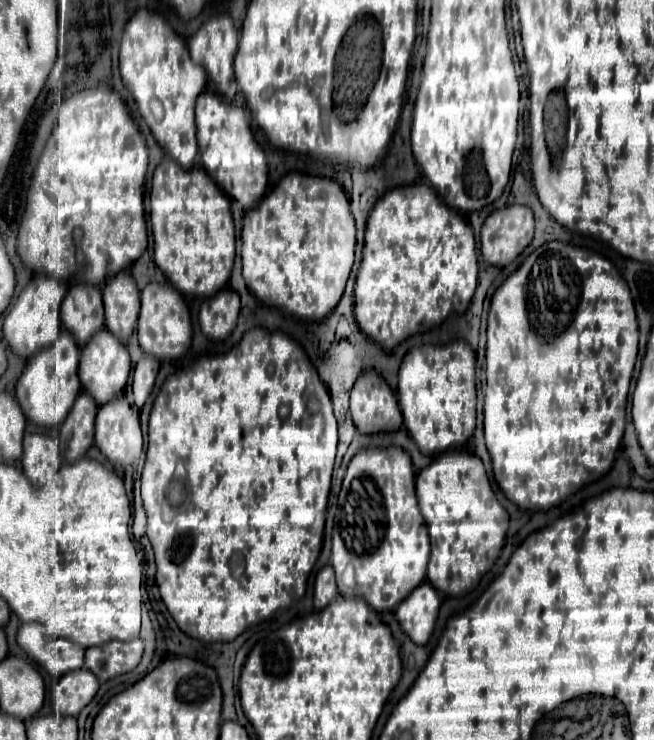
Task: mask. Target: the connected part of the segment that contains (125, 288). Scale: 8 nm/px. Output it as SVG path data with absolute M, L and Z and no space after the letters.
M120 272L114 276L106 288L102 290L104 298L104 318L106 318L106 328L122 340L122 344L128 344L136 320L138 320L138 308L140 308L140 292L136 288L136 282L132 280L130 274Z

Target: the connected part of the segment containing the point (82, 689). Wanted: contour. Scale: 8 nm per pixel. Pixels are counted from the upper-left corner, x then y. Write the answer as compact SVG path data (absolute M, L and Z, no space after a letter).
M74 670L64 674L52 688L52 708L60 716L78 716L98 692L98 680L92 672Z

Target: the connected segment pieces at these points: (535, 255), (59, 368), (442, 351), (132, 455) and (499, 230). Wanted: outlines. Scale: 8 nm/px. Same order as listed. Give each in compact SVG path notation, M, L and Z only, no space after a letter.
M550 242L532 252L496 290L488 312L484 434L500 490L526 510L550 510L584 484L602 478L624 436L626 398L638 354L630 288L610 260Z
M62 330L58 340L40 350L36 356L32 356L16 384L16 398L22 406L22 412L26 418L38 426L52 428L62 424L66 420L78 392L80 392L80 380L78 380L78 356L80 348L76 346L72 334L68 330Z
M456 340L446 346L426 344L406 354L398 374L398 402L404 426L422 454L456 450L476 430L476 384L474 350L468 342Z
M124 396L100 406L96 416L96 446L116 470L130 468L142 452L142 430L138 410Z
M506 206L496 210L482 226L482 260L490 266L508 266L524 252L532 236L534 214L528 206Z

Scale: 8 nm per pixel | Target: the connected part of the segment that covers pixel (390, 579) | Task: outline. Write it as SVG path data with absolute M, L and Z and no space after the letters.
M366 448L348 464L332 536L332 566L342 596L362 596L376 612L392 612L422 580L430 540L418 510L414 466L402 448Z

